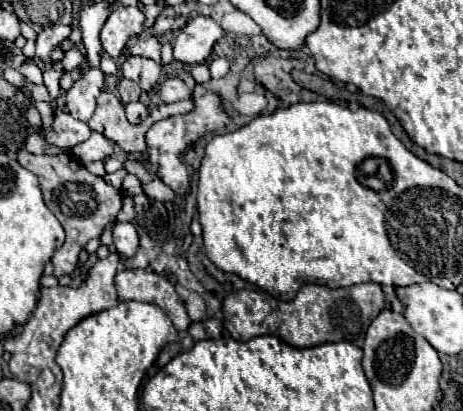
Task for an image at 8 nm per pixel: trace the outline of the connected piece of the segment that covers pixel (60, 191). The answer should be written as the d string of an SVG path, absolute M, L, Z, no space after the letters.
M19 151L17 161L31 171L41 185L43 191L43 201L49 207L49 211L59 219L59 223L65 229L65 243L63 247L59 247L53 255L53 265L55 265L55 277L61 275L69 275L77 261L79 261L79 253L81 249L87 245L89 239L99 239L103 229L113 229L115 225L115 217L121 209L121 201L123 201L123 193L119 189L115 189L113 185L109 185L103 177L97 177L93 173L89 173L79 161L75 161L69 155L33 155L29 151Z

